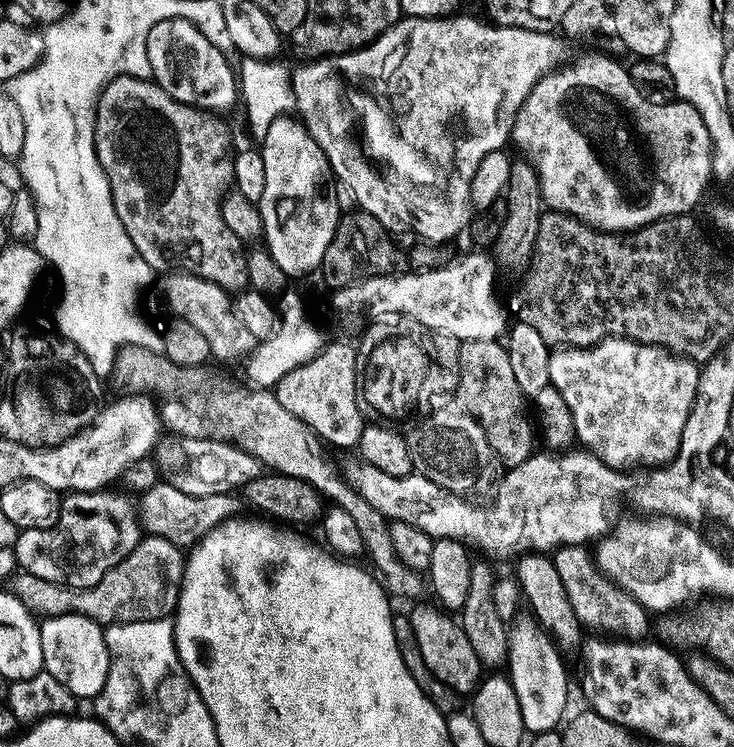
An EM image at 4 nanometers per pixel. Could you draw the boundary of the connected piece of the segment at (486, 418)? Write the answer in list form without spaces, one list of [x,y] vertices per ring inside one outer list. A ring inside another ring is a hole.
[[[495,339],[462,340],[459,341],[458,348],[460,351],[455,353],[455,357],[460,363],[460,384],[457,386],[454,396],[455,399],[460,399],[457,400],[459,407],[470,413],[478,422],[478,426],[482,426],[482,430],[486,434],[486,442],[490,442],[496,459],[501,465],[511,466],[526,462],[534,452],[534,448],[532,448],[534,424],[533,421],[532,424],[528,421],[528,416],[524,413],[526,397],[514,378],[514,370],[510,367],[510,354],[507,347],[499,339]]]

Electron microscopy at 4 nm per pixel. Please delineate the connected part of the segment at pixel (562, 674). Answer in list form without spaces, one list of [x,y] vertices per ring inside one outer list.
[[[530,619],[513,621],[508,630],[508,679],[520,704],[525,731],[555,731],[563,721],[568,702],[568,674],[560,650],[552,637],[544,631],[539,621]]]

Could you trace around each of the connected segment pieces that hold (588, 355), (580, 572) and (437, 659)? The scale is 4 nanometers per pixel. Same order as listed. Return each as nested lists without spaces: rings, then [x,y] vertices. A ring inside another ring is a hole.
[[[603,338],[591,346],[560,346],[552,352],[550,358],[550,374],[548,383],[555,387],[562,398],[566,400],[573,415],[573,426],[576,428],[576,440],[583,445],[587,451],[601,460],[607,468],[619,470],[640,470],[655,469],[657,466],[669,465],[675,460],[679,453],[679,446],[682,442],[682,432],[685,429],[687,416],[690,414],[691,404],[694,402],[695,391],[698,388],[701,369],[697,361],[689,360],[687,356],[677,354],[666,347],[654,344],[640,344],[637,340],[627,340],[625,338]]]
[[[561,546],[555,549],[552,561],[558,570],[558,578],[562,578],[562,587],[566,590],[566,598],[570,598],[570,606],[574,606],[574,614],[578,614],[578,622],[585,629],[591,630],[596,634],[608,634],[604,632],[613,632],[616,638],[636,638],[644,628],[644,620],[641,615],[642,609],[640,603],[636,601],[628,592],[619,588],[613,580],[608,579],[599,568],[596,567],[596,561],[590,552],[586,552],[582,546]]]
[[[416,604],[412,612],[407,613],[410,626],[414,630],[414,638],[418,642],[418,650],[422,654],[422,662],[428,667],[430,674],[434,674],[434,678],[446,682],[446,686],[450,686],[455,692],[472,694],[482,680],[478,655],[471,648],[459,623],[453,617],[451,620],[448,617],[451,615],[445,609],[432,604]]]

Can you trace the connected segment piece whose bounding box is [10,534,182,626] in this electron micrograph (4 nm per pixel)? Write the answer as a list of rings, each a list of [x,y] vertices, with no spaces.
[[[151,534],[143,537],[124,557],[108,568],[102,578],[89,588],[73,588],[70,584],[46,582],[34,574],[17,571],[11,577],[10,591],[22,606],[36,618],[82,614],[102,626],[129,624],[147,620],[163,620],[169,615],[174,593],[182,575],[182,552],[173,541]]]

